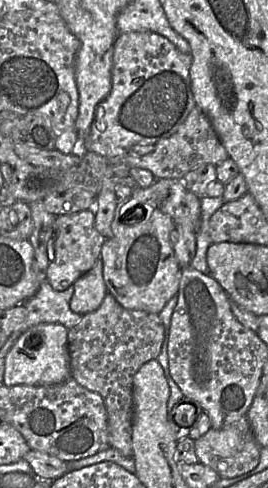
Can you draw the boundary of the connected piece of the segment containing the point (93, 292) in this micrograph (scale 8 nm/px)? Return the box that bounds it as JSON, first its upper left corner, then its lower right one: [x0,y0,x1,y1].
[69,259,107,315]

